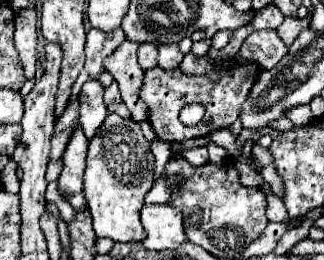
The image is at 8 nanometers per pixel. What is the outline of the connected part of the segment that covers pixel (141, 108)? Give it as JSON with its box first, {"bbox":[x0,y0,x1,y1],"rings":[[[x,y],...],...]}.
{"bbox":[104,40,148,122],"rings":[[[126,40],[112,56],[108,56],[108,64],[104,64],[104,68],[118,82],[122,100],[130,110],[132,118],[136,122],[142,122],[148,120],[148,106],[140,98],[140,88],[144,84],[144,70],[140,68],[136,58],[138,48],[140,48],[138,42]]]}

